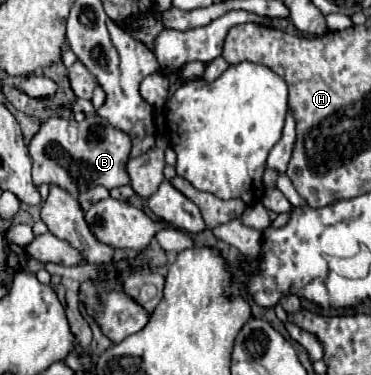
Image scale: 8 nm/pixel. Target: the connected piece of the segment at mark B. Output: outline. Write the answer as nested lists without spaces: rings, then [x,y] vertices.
[[[51,116],[41,124],[39,132],[33,136],[29,144],[29,154],[33,158],[33,182],[41,184],[57,184],[77,196],[97,184],[107,190],[129,184],[127,162],[131,156],[131,138],[123,134],[123,130],[115,130],[105,118],[87,116],[83,122],[75,122]]]

